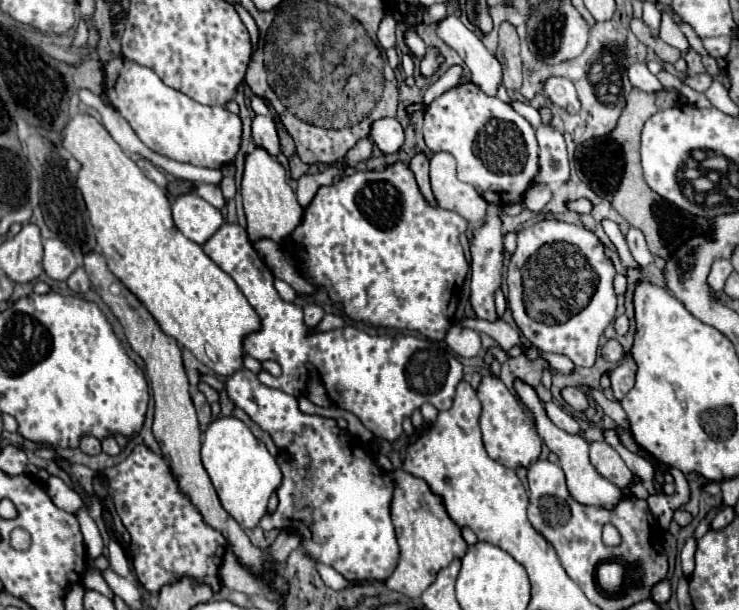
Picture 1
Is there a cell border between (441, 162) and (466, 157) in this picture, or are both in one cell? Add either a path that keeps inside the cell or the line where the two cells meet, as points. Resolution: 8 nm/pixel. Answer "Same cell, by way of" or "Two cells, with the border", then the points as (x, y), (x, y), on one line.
Two cells, with the border (430, 154), (437, 152), (452, 154), (456, 160), (458, 179), (461, 182), (471, 184), (488, 203)

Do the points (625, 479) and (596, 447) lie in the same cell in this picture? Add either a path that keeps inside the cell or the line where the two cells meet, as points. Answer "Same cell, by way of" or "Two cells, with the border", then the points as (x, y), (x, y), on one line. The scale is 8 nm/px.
Same cell, by way of (612, 461)

